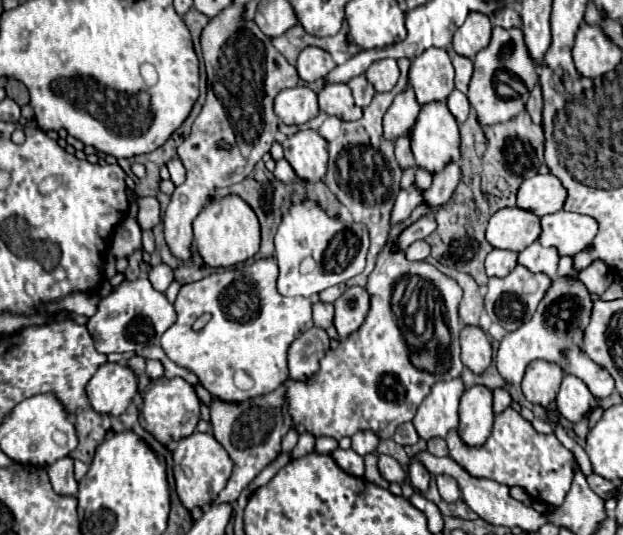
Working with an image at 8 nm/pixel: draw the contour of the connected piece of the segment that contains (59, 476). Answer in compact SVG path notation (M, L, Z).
M62 457L56 463L48 467L48 475L52 481L52 487L60 495L76 495L78 493L78 483L74 479L74 459L72 457Z

